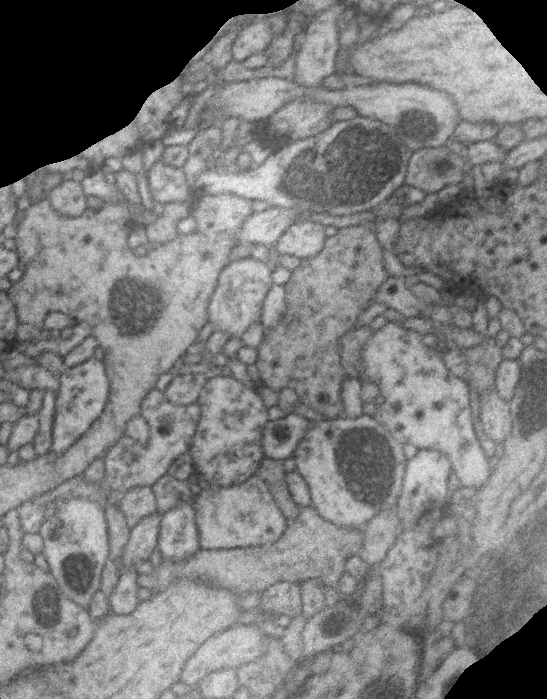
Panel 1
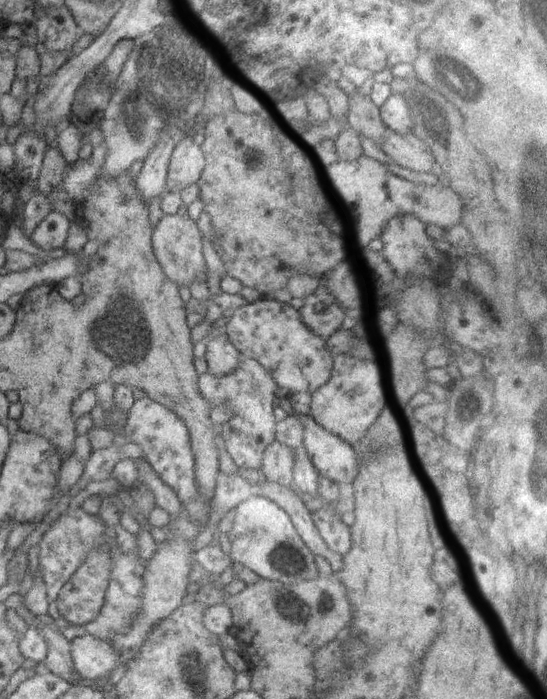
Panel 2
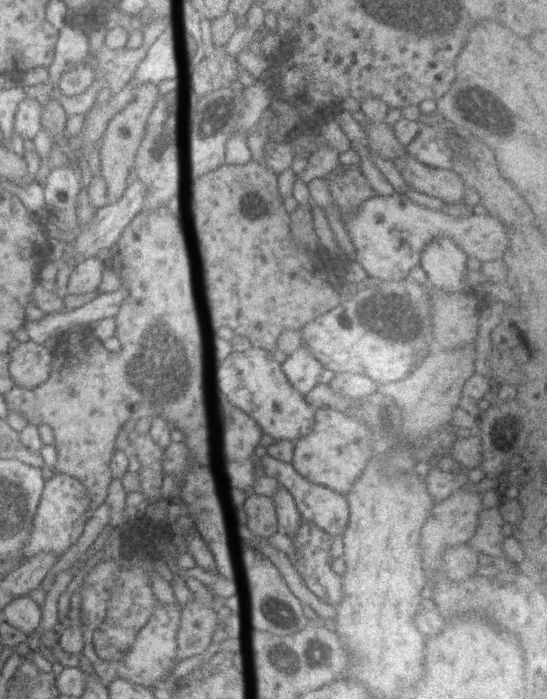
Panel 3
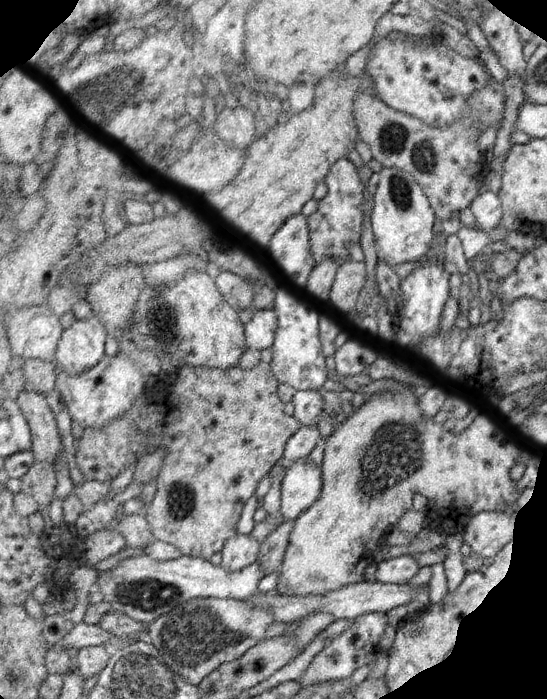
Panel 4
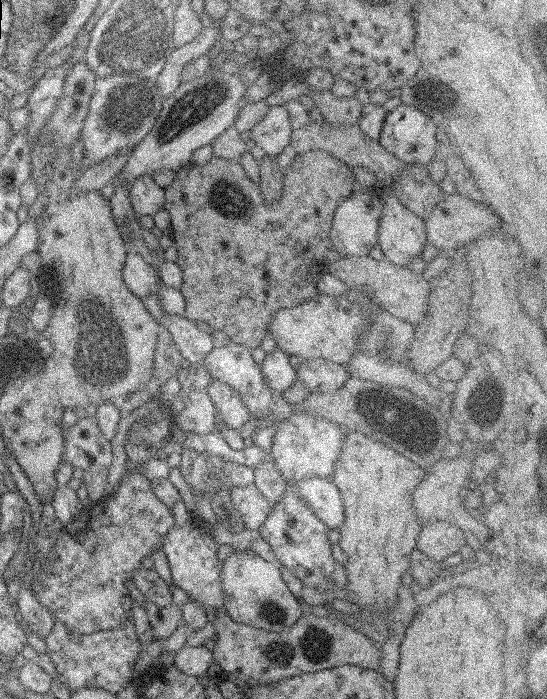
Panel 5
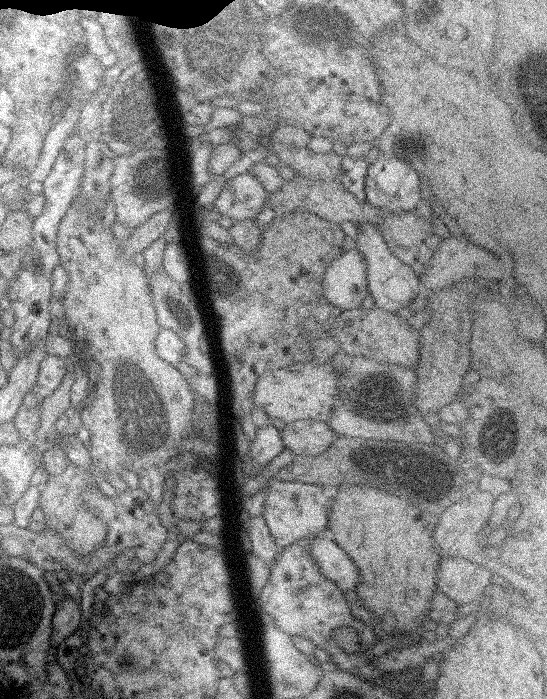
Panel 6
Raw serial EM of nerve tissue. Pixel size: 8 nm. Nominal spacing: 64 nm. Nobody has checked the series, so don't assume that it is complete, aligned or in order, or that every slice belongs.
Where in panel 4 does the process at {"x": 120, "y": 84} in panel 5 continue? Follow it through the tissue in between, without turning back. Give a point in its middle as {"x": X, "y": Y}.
{"x": 194, "y": 639}

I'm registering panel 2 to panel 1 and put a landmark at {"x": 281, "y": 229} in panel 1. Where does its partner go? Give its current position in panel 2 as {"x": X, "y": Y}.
{"x": 163, "y": 176}

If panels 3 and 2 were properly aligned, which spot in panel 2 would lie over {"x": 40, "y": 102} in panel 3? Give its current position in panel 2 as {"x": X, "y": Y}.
{"x": 16, "y": 57}

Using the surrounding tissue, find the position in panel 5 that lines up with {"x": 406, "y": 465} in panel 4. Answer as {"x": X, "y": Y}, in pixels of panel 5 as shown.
{"x": 82, "y": 363}

